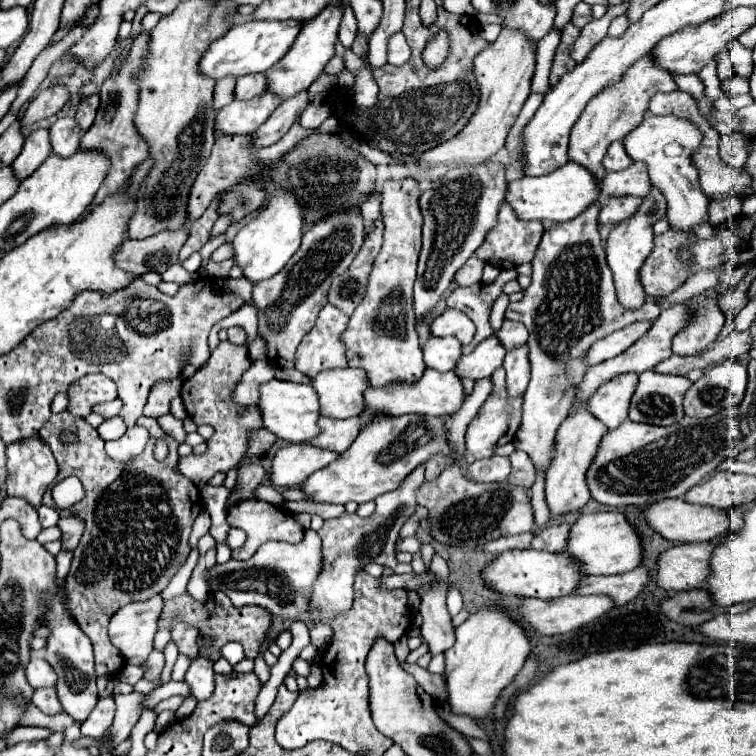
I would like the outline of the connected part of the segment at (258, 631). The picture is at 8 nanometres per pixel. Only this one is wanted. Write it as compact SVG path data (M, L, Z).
M187 592L183 596L169 600L163 608L159 626L173 626L175 622L181 622L181 620L195 624L203 636L213 638L213 650L201 650L199 654L203 654L203 656L211 654L211 658L215 658L215 660L219 658L219 648L227 642L239 642L245 650L245 656L255 658L259 652L259 646L261 646L261 636L265 636L267 628L271 626L271 616L269 616L269 612L263 612L263 608L257 608L257 606L235 608L225 594L217 594L217 592L215 594L211 592L205 604L199 604Z

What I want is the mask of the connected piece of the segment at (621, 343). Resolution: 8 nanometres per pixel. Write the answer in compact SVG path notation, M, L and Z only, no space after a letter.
M641 320L641 322L633 322L601 340L597 340L593 344L593 348L589 348L587 352L587 364L593 366L593 364L599 364L603 360L609 360L609 358L615 358L619 356L621 352L625 352L631 344L635 344L649 328L653 326L651 320Z

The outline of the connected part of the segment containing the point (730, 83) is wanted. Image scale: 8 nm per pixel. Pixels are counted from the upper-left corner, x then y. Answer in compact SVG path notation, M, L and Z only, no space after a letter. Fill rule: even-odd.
M733 76L733 78L729 78L729 80L723 82L723 92L729 98L731 96L737 96L737 94L743 94L743 92L749 92L749 80Z

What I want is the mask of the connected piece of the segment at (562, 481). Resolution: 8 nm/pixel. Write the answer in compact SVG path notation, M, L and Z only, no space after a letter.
M589 400L581 402L581 408L577 408L577 412L573 412L571 416L567 416L559 426L553 464L547 470L547 478L545 478L545 498L551 518L577 512L587 504L589 490L585 488L585 468L589 468L597 452L597 444L605 432L607 432L605 424L601 424L601 420L597 420L589 412Z

